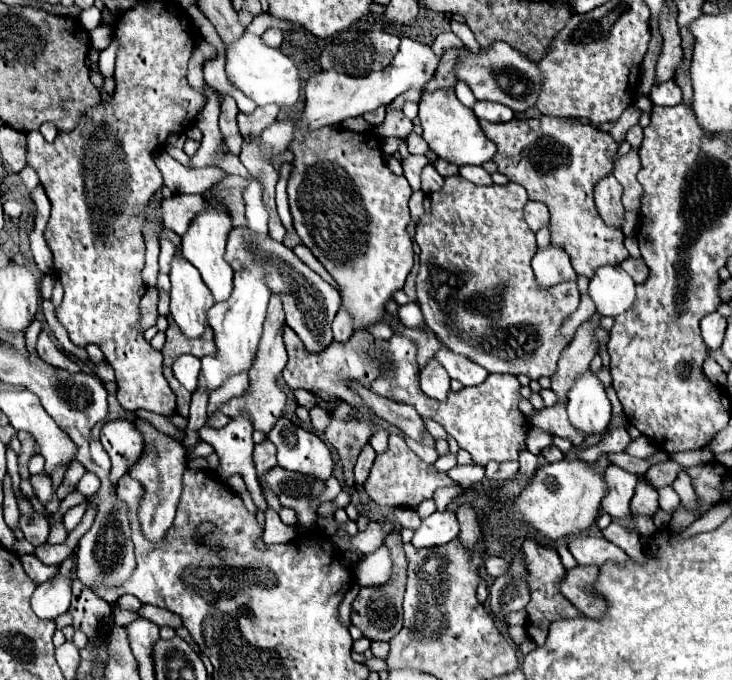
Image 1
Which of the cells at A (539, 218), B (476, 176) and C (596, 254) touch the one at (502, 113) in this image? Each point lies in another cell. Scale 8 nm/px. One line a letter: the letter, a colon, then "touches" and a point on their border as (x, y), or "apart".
A: apart
B: apart
C: touches (495, 121)

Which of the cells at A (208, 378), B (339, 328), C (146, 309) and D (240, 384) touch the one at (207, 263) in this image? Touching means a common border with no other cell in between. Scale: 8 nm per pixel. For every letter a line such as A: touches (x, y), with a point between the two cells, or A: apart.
A: touches (232, 289)
B: apart
C: apart
D: apart

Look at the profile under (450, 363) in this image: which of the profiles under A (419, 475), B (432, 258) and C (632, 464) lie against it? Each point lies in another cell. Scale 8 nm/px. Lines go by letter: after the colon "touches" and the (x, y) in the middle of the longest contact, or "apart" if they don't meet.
A: apart
B: touches (464, 355)
C: apart

